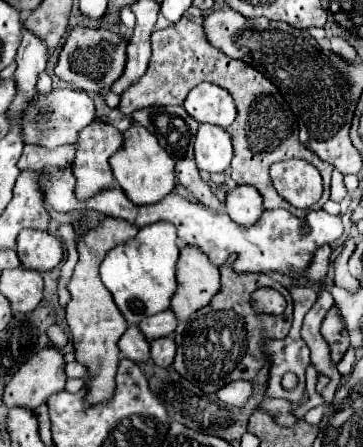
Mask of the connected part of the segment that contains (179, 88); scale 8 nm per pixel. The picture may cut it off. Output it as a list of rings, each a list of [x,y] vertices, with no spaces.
[[[181,17],[177,23],[173,23],[167,29],[155,31],[151,41],[153,41],[153,45],[151,45],[153,53],[151,53],[149,67],[147,67],[145,75],[121,95],[121,103],[119,103],[121,113],[131,115],[135,109],[143,109],[143,107],[151,107],[151,105],[181,105],[185,101],[187,93],[195,85],[199,85],[203,81],[219,85],[231,93],[235,107],[237,107],[237,119],[233,121],[233,125],[229,125],[225,129],[231,135],[233,149],[235,149],[235,155],[231,161],[231,179],[237,185],[251,183],[253,187],[257,187],[259,193],[263,195],[265,209],[283,207],[283,209],[291,211],[293,215],[303,217],[299,213],[305,213],[305,211],[291,207],[275,191],[275,187],[271,185],[269,167],[271,167],[271,163],[275,163],[279,159],[305,159],[311,165],[315,165],[323,177],[323,197],[315,207],[319,209],[329,199],[329,183],[331,183],[333,165],[321,161],[319,157],[315,157],[315,153],[311,153],[309,149],[305,149],[301,145],[301,141],[297,137],[299,127],[295,125],[295,115],[293,115],[291,107],[287,105],[287,101],[283,99],[279,89],[265,75],[261,75],[251,65],[231,59],[231,57],[223,55],[219,49],[211,47],[203,35],[203,27],[193,23],[187,17]]]

